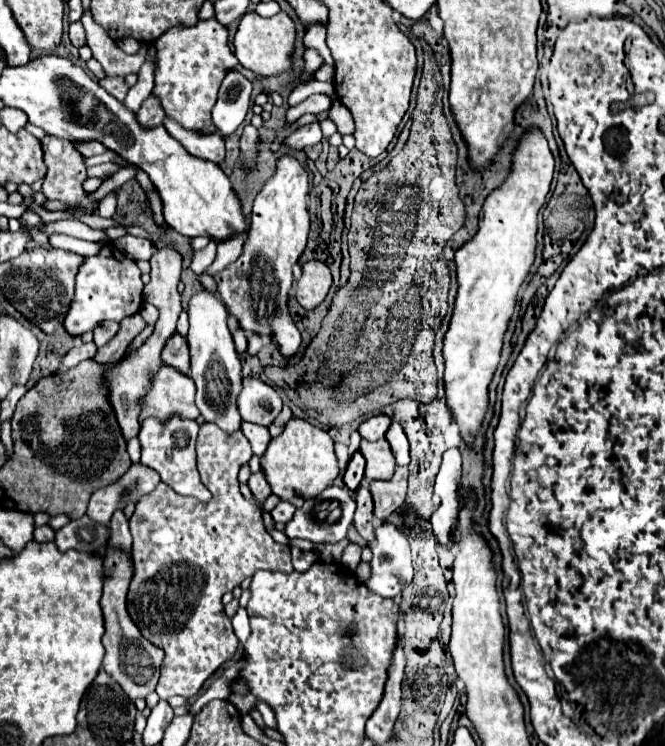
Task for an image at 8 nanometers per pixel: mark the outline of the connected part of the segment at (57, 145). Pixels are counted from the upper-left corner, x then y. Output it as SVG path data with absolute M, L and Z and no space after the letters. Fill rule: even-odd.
M44 135L40 141L48 167L42 187L44 195L48 199L60 199L70 205L78 203L88 209L96 209L98 203L90 203L88 193L82 189L82 183L86 179L86 165L82 161L82 155L66 139Z

